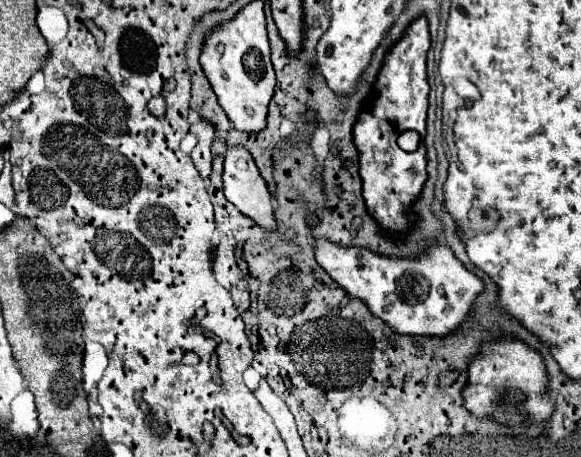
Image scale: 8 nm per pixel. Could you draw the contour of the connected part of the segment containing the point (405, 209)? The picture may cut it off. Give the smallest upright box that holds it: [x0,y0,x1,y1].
[354,16,430,234]

